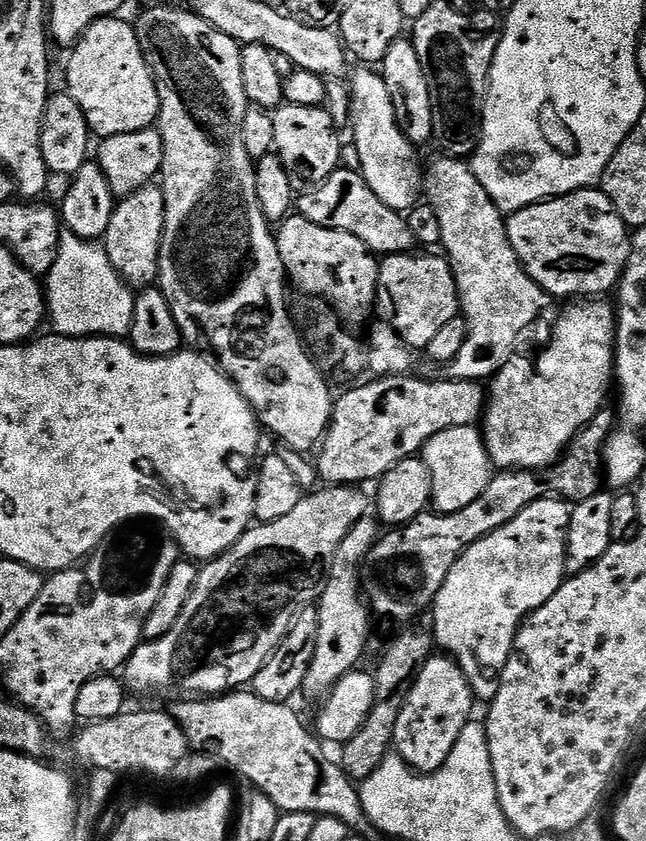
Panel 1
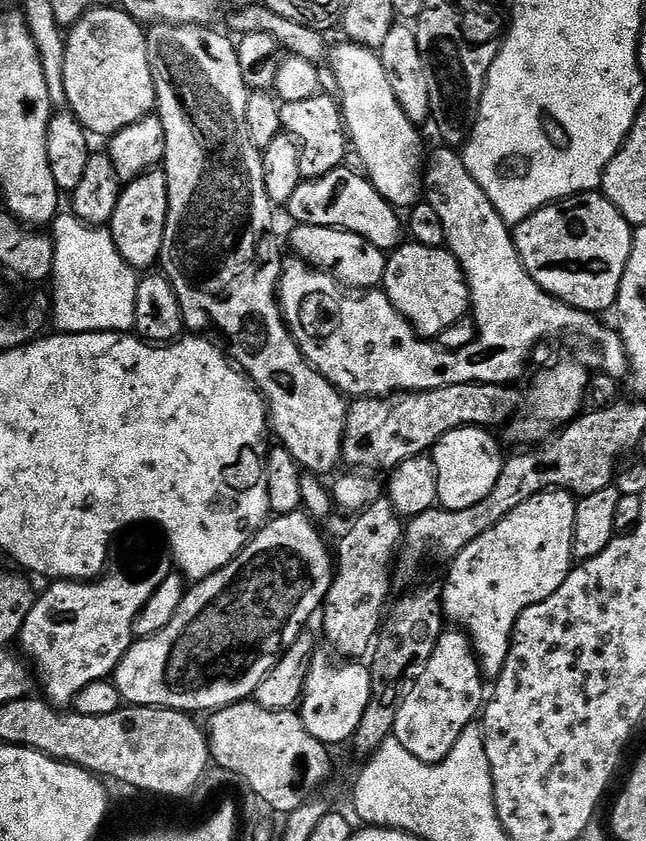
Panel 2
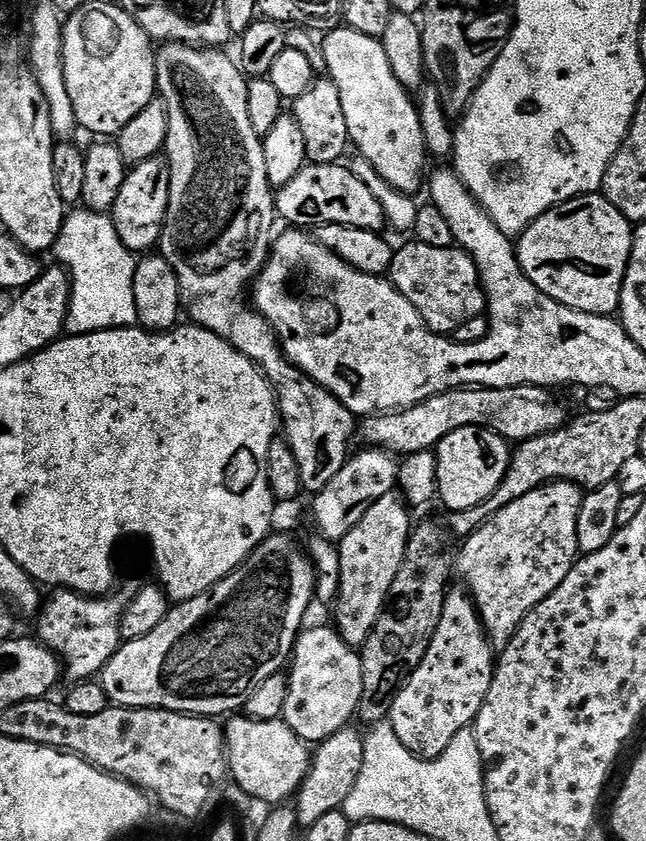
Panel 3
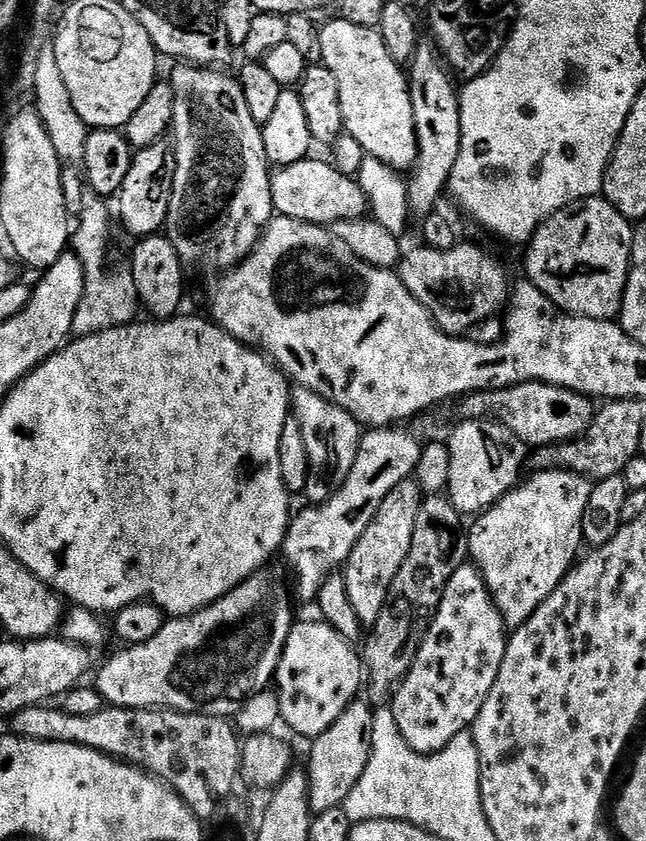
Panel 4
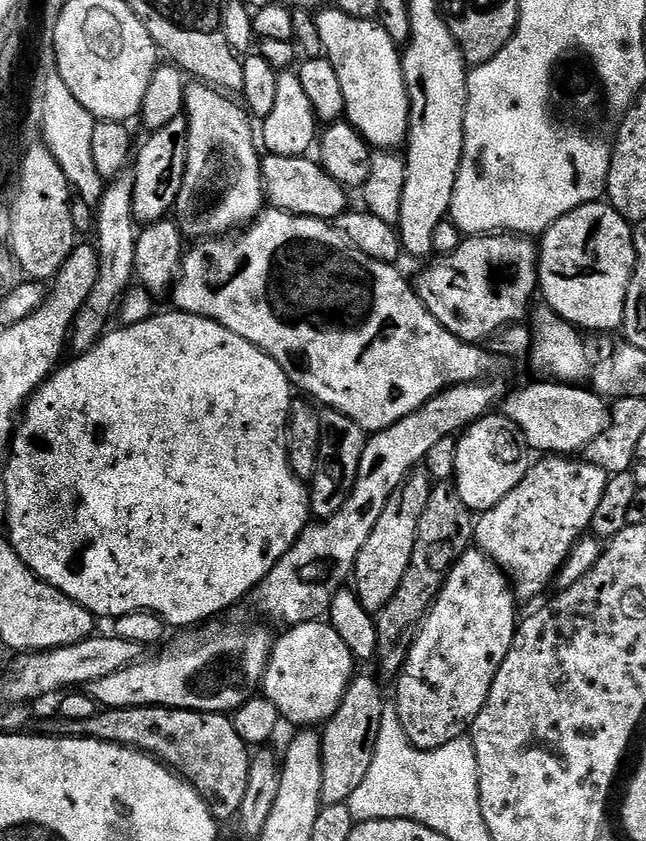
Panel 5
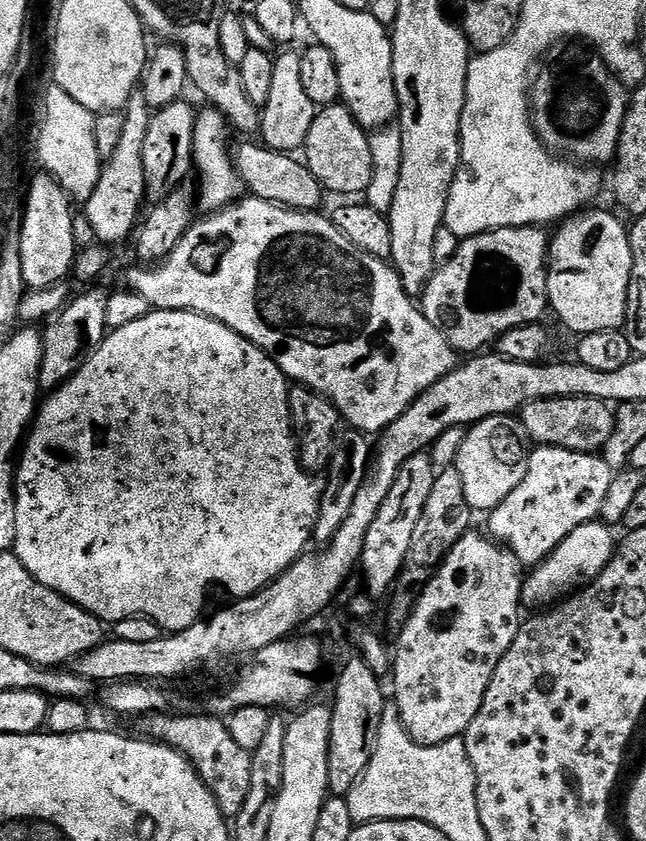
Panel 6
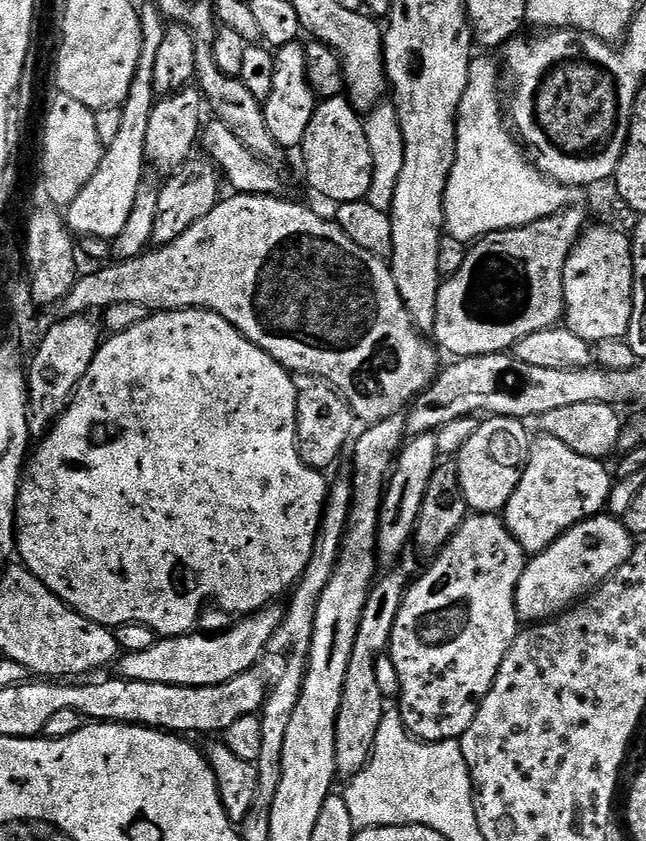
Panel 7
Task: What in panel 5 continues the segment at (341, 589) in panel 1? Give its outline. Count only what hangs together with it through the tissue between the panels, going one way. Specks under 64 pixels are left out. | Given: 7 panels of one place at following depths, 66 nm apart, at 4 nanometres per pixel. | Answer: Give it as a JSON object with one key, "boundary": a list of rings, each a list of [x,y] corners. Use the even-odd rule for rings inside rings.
{"boundary":[[[427,471],[409,472],[398,490],[390,494],[382,510],[382,518],[374,522],[374,530],[370,530],[370,536],[356,558],[350,577],[356,596],[366,611],[379,614],[398,590],[410,564],[410,554],[413,553],[414,538],[418,532],[418,518],[422,516],[426,502],[430,502],[433,487],[434,481]]]}

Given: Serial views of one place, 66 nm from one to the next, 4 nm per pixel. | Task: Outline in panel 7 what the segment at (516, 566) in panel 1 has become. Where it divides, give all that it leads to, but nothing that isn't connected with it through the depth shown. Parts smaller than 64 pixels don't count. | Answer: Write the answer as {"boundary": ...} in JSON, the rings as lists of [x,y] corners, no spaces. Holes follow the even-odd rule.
{"boundary":[[[541,435],[539,439],[533,443],[526,470],[502,513],[504,527],[528,554],[546,550],[575,524],[601,515],[604,503],[612,496],[614,483],[601,461],[570,450],[558,438]]]}

